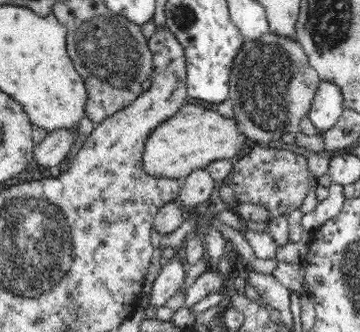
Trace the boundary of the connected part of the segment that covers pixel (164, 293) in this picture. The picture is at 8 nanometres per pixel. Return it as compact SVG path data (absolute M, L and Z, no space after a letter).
M167 254L161 272L152 284L147 307L151 306L157 311L159 308L165 306L169 299L172 299L175 293L181 289L184 277L185 266L178 258Z

